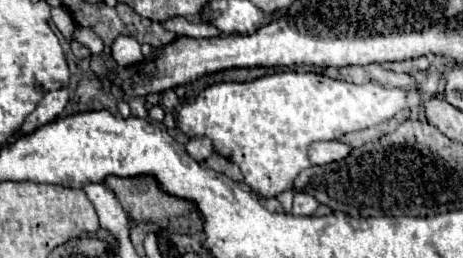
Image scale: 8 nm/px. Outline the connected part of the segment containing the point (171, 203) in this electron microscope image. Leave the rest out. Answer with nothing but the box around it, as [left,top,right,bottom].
[105,176,203,234]

